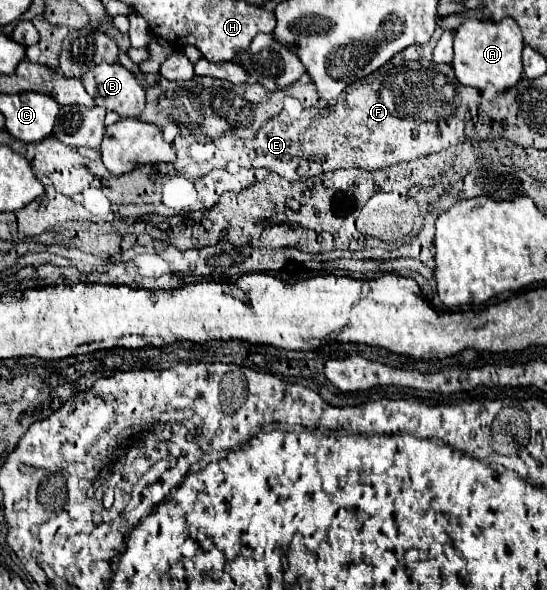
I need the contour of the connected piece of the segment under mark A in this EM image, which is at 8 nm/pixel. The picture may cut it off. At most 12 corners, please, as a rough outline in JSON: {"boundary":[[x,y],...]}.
{"boundary":[[467,19],[451,67],[463,85],[497,91],[521,79],[513,19]]}

